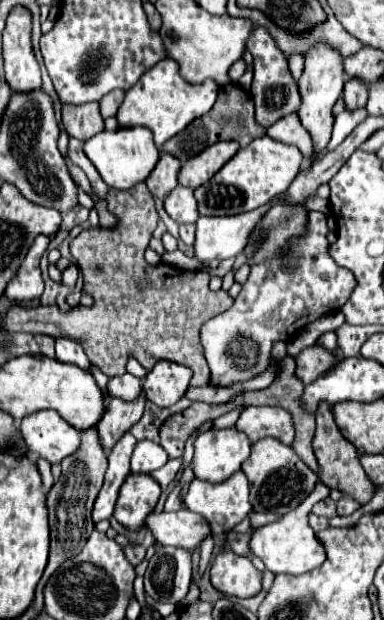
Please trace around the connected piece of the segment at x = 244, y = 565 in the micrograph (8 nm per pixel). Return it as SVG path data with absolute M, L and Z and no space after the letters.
M223 550L211 564L211 584L227 596L251 598L261 592L263 574L253 566L249 556L237 556Z

